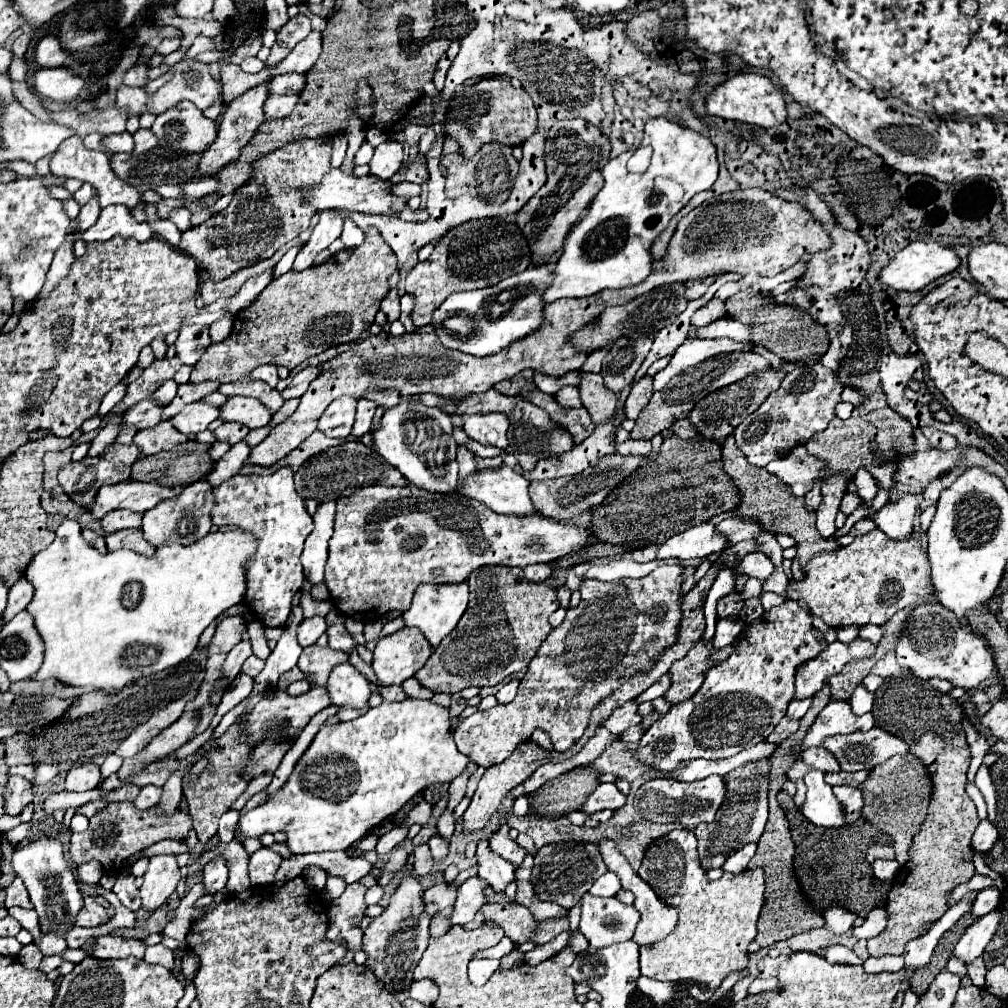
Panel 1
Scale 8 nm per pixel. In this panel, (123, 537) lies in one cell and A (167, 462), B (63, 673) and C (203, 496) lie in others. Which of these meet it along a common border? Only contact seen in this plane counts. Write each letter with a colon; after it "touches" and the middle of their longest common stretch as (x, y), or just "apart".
A: apart
B: touches (133, 551)
C: touches (146, 540)

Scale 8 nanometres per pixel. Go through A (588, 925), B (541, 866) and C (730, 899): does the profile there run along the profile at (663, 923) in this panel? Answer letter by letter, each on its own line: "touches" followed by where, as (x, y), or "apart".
A: touches (638, 919)
B: touches (603, 859)
C: touches (665, 902)

